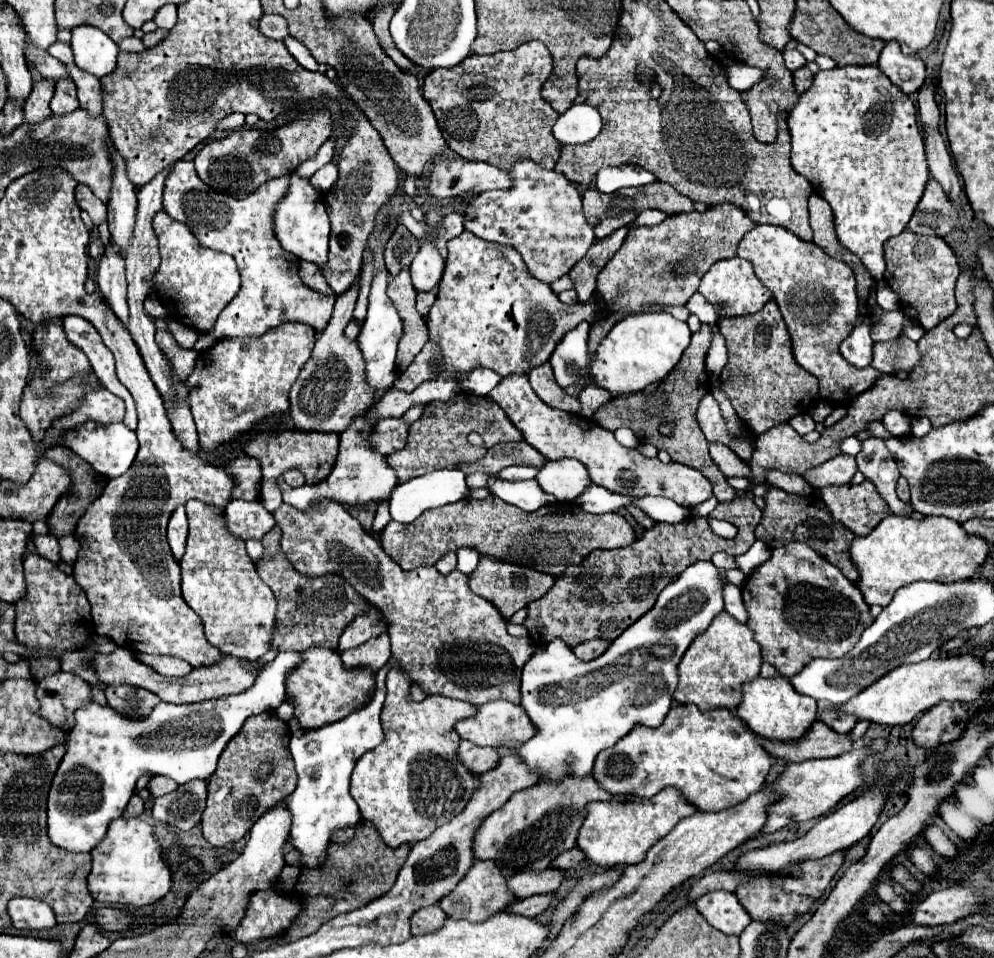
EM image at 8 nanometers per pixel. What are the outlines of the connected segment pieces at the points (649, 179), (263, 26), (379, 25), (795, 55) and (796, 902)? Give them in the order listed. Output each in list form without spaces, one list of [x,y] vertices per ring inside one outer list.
[[[620,164],[620,166],[608,166],[608,168],[600,168],[600,172],[596,172],[596,188],[600,192],[612,194],[620,188],[628,188],[628,186],[646,186],[656,182],[656,176],[652,176],[652,172],[648,172],[646,168],[640,168],[636,164]]]
[[[264,14],[260,18],[260,32],[272,40],[284,40],[288,36],[288,28],[286,28],[286,20],[278,14]]]
[[[388,2],[388,4],[384,4],[384,6],[374,14],[374,18],[372,18],[370,22],[372,22],[372,28],[374,28],[374,32],[376,32],[376,38],[380,40],[380,46],[384,48],[384,52],[396,62],[398,68],[410,70],[410,68],[414,68],[414,64],[402,56],[402,52],[394,46],[394,42],[392,42],[392,38],[390,38],[390,32],[388,32],[388,22],[390,22],[390,16],[396,12],[396,8],[398,8],[398,2]]]
[[[784,50],[784,62],[786,62],[786,68],[794,72],[806,64],[806,58],[798,50]]]
[[[756,876],[736,888],[736,898],[744,910],[758,922],[792,924],[798,916],[812,910],[814,902],[808,896],[796,892],[784,892],[772,876]]]

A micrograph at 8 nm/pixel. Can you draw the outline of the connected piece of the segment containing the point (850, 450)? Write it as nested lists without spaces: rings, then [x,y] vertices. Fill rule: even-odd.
[[[844,438],[840,442],[840,452],[842,454],[850,454],[850,456],[856,456],[860,452],[860,440],[858,438]]]

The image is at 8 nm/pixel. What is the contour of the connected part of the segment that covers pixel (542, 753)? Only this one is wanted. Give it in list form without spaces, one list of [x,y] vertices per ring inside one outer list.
[[[718,552],[712,556],[712,562],[700,560],[694,562],[690,568],[686,568],[676,580],[672,580],[672,584],[668,584],[658,594],[656,604],[640,620],[628,626],[622,632],[622,636],[618,636],[610,644],[610,648],[596,660],[590,662],[578,660],[562,640],[552,640],[540,650],[536,650],[522,670],[522,688],[520,688],[522,692],[520,706],[530,716],[536,728],[536,736],[532,736],[524,744],[514,744],[512,748],[498,746],[496,750],[502,754],[504,752],[518,754],[522,762],[534,774],[538,774],[540,782],[558,782],[566,776],[576,776],[576,778],[590,776],[598,752],[616,744],[616,740],[628,734],[636,724],[646,724],[652,728],[660,726],[670,710],[672,692],[676,690],[678,684],[676,668],[680,658],[684,656],[692,638],[696,638],[700,632],[704,632],[704,628],[708,628],[716,612],[720,614],[724,610],[722,578],[716,568],[718,570],[734,568],[734,556],[726,552]]]

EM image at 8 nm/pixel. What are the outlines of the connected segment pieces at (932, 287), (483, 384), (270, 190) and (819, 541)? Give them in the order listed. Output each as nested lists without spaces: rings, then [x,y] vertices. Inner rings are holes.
[[[904,230],[884,244],[886,274],[884,282],[900,296],[900,306],[906,316],[912,316],[924,330],[932,330],[956,310],[954,284],[960,274],[960,264],[954,250],[936,236],[920,236]]]
[[[476,368],[462,378],[462,390],[468,394],[486,396],[500,380],[502,380],[502,376],[498,376],[496,372],[488,370],[488,368]]]
[[[180,160],[174,164],[170,176],[166,178],[164,184],[164,210],[174,218],[184,222],[186,226],[190,226],[192,234],[198,238],[200,244],[204,244],[206,248],[218,250],[218,252],[226,252],[230,254],[240,270],[242,276],[242,288],[236,294],[236,298],[222,310],[222,314],[218,316],[216,324],[212,330],[202,333],[204,336],[210,336],[214,340],[226,338],[226,336],[260,336],[266,330],[282,324],[282,322],[304,322],[310,324],[312,328],[316,328],[318,332],[322,332],[332,316],[332,308],[334,308],[334,296],[326,296],[320,294],[312,288],[308,288],[300,276],[298,276],[298,264],[300,260],[296,256],[292,256],[288,250],[284,250],[280,246],[280,242],[276,240],[274,234],[274,212],[276,212],[276,204],[284,198],[284,194],[288,192],[288,180],[290,176],[280,176],[276,180],[268,180],[268,184],[262,184],[256,192],[252,192],[252,196],[238,200],[220,192],[214,192],[212,188],[208,188],[196,174],[194,170],[194,162],[190,160]]]
[[[772,486],[772,490],[766,490],[764,502],[766,502],[766,506],[762,510],[760,524],[756,526],[756,538],[762,540],[764,544],[768,544],[770,550],[780,548],[782,544],[790,544],[790,542],[804,542],[814,552],[818,552],[822,558],[826,558],[830,564],[840,568],[840,572],[844,572],[844,576],[848,580],[852,580],[852,582],[858,580],[858,572],[848,558],[848,544],[854,540],[854,534],[830,516],[824,502],[820,502],[812,496],[788,494],[774,486]]]

